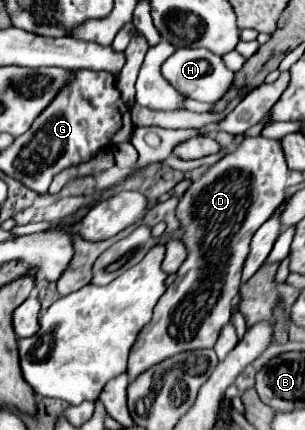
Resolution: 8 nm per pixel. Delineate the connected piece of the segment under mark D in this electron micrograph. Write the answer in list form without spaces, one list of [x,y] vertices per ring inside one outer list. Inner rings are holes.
[[[245,136],[239,146],[217,160],[201,178],[191,182],[175,210],[183,230],[181,242],[187,248],[187,258],[175,282],[157,302],[153,320],[139,332],[131,348],[129,380],[135,380],[145,368],[173,354],[213,348],[221,326],[231,318],[233,298],[239,294],[251,238],[285,198],[287,176],[289,170],[279,140]]]

